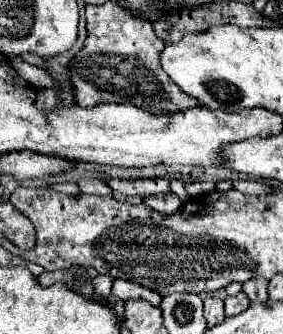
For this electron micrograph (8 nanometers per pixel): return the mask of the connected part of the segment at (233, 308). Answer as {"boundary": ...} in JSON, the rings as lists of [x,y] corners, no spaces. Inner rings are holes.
{"boundary":[[[240,291],[238,295],[234,295],[234,297],[226,297],[224,299],[224,303],[226,303],[226,315],[236,315],[236,313],[242,313],[242,311],[246,311],[248,309],[248,305],[250,305],[250,299],[246,297],[246,293],[244,291]]]}

